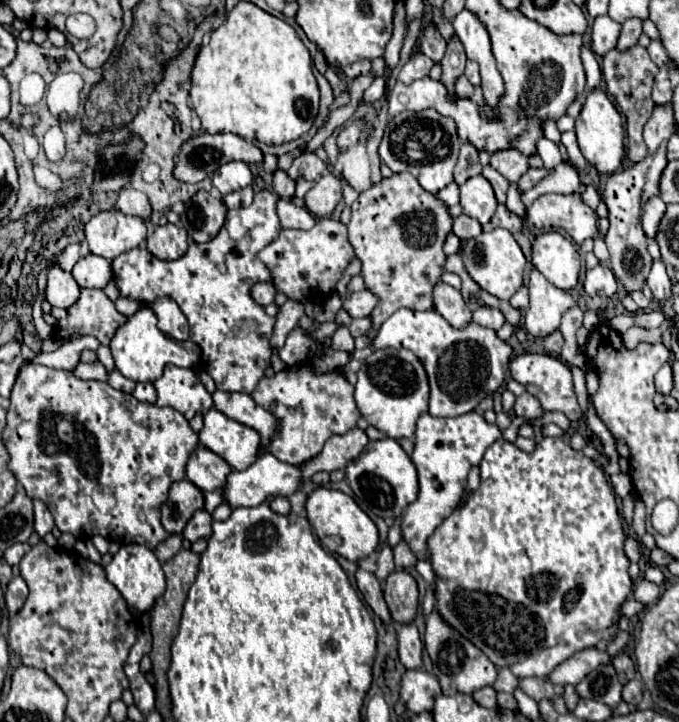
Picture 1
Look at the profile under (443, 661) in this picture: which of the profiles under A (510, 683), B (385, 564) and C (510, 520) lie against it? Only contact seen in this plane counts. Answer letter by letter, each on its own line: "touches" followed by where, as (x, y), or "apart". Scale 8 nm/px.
A: touches (495, 677)
B: apart
C: touches (466, 639)

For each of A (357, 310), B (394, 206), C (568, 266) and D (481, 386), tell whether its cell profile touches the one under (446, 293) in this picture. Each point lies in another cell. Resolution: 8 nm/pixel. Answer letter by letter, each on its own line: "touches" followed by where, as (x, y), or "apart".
A: apart
B: touches (432, 293)
C: apart
D: touches (449, 321)

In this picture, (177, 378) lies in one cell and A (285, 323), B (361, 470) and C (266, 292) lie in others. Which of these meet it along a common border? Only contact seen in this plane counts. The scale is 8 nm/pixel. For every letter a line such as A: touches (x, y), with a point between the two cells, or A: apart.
A: apart
B: apart
C: apart

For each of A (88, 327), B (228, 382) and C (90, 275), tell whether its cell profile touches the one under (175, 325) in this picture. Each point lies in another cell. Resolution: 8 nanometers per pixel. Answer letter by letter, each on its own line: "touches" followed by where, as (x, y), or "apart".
A: apart
B: touches (179, 308)
C: apart

